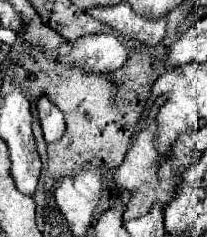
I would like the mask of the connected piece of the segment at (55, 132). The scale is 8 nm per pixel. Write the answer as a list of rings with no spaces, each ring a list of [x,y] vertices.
[[[40,96],[36,106],[38,106],[38,118],[40,118],[40,124],[42,124],[46,142],[50,144],[50,142],[60,140],[62,134],[64,134],[64,116],[62,116],[62,112],[46,96]]]

